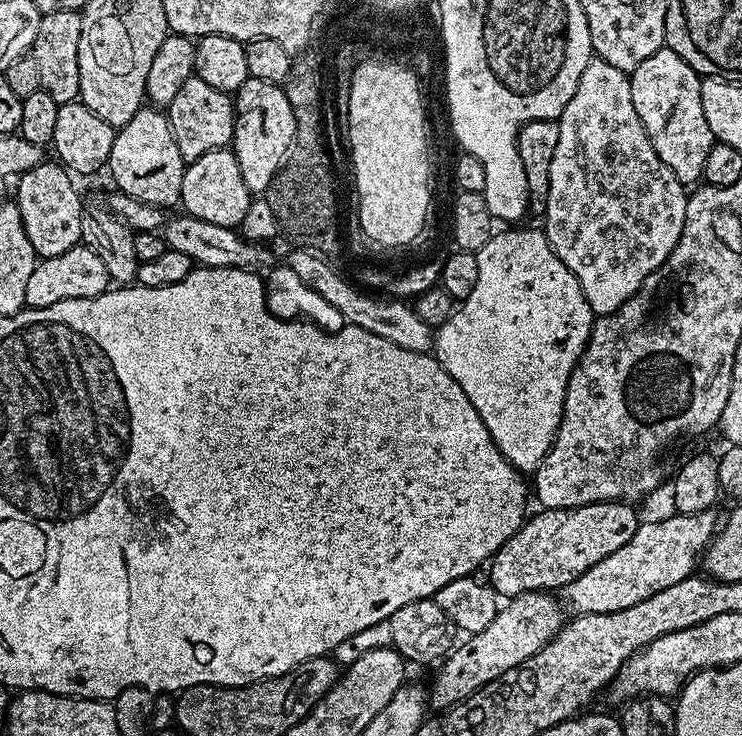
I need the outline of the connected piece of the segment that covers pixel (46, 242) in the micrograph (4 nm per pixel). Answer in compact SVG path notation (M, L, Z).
M59 162L36 164L15 181L14 203L22 214L26 238L30 238L30 246L34 246L37 257L54 258L54 254L66 254L66 250L81 243L85 205L80 204L80 192L75 182L68 169Z

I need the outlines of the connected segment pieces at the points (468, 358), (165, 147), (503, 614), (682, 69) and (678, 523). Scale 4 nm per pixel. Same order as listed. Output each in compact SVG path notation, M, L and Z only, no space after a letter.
M524 226L509 227L512 228L509 232L497 231L488 239L486 246L482 246L475 253L478 258L478 283L474 285L474 290L470 290L470 294L465 300L459 301L452 317L435 329L434 355L436 361L448 371L450 378L454 378L454 382L458 382L458 386L462 386L462 394L466 394L466 398L470 398L470 402L474 402L474 410L478 410L482 422L486 422L486 430L490 434L494 446L498 446L501 454L519 472L532 474L542 462L542 458L546 458L546 454L558 434L558 426L562 422L566 386L570 382L570 374L574 370L574 366L580 361L584 347L588 345L594 323L594 313L590 310L590 306L582 294L582 286L578 286L578 278L574 278L574 274L570 274L570 270L566 270L563 262L552 253L548 237L544 235L543 231L539 227L520 227Z
M145 106L130 118L130 122L126 122L126 126L118 129L114 146L110 146L106 172L112 175L115 187L121 192L142 202L176 206L180 204L185 167L186 162L182 154L178 154L178 142L174 142L167 115L159 107Z
M527 592L521 596L513 596L497 612L494 622L486 626L486 630L471 633L468 640L457 643L447 656L443 657L440 669L430 686L430 704L433 709L443 710L462 702L470 694L474 694L482 686L494 682L506 670L514 670L526 658L534 658L546 642L550 642L560 633L566 623L566 608L559 599L555 600L552 592Z
M665 46L659 48L654 54L650 54L650 58L646 58L646 62L642 62L642 66L635 68L630 74L630 79L634 110L638 110L638 118L642 118L642 126L646 130L658 158L662 158L662 162L666 162L666 166L670 166L670 170L677 176L681 184L695 185L703 177L706 154L710 154L710 146L714 143L712 131L706 122L706 114L702 114L701 77L681 56L674 54L672 48Z
M707 508L694 513L693 516L671 514L672 516L664 516L661 520L645 519L638 526L638 530L634 530L634 538L630 538L626 546L614 550L614 554L602 558L602 562L590 566L586 574L578 574L574 582L565 586L562 590L563 603L576 614L610 614L614 610L626 610L629 606L638 606L638 602L646 602L646 598L658 594L658 590L666 590L682 582L697 571L704 553L708 551L708 545L712 543L712 538L722 523L721 513L718 513L716 508Z

